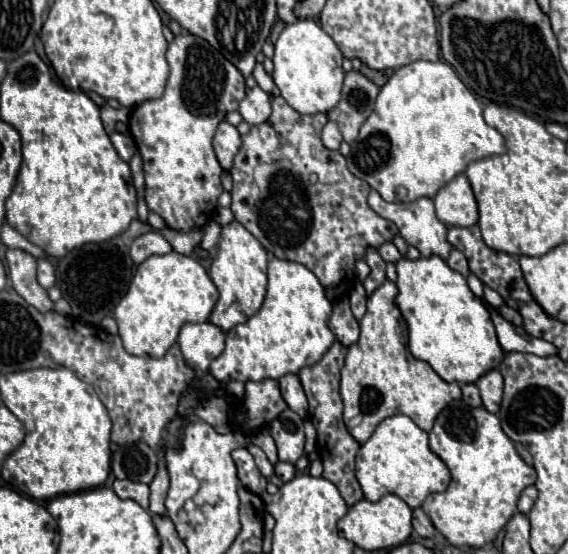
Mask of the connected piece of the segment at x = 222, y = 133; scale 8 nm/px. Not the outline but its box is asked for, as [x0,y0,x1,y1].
[214,121,240,171]

